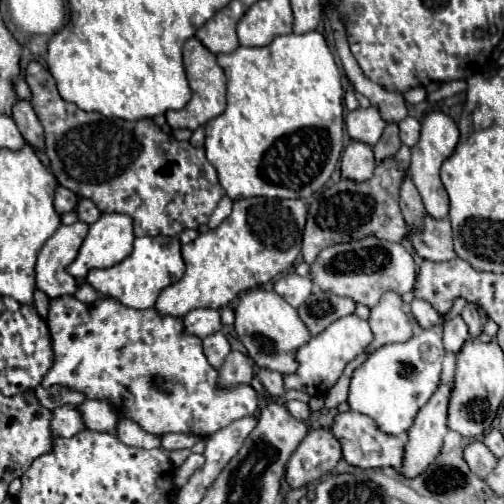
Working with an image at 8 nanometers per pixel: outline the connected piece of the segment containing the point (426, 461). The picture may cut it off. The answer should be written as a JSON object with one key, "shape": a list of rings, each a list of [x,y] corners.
{"shape":[[[452,383],[440,385],[432,399],[416,415],[416,423],[408,431],[408,441],[404,447],[404,461],[400,473],[408,479],[422,475],[428,465],[436,459],[442,447],[442,439],[448,433],[448,395]]]}

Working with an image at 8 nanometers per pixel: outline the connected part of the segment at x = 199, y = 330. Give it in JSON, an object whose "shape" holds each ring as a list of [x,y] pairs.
{"shape":[[[192,309],[190,313],[186,313],[182,317],[182,325],[184,325],[184,331],[188,335],[196,335],[196,337],[204,339],[206,335],[212,335],[212,331],[222,329],[220,311],[216,311],[216,309]]]}

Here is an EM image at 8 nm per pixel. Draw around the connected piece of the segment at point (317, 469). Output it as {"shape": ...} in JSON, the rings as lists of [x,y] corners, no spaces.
{"shape":[[[328,429],[308,431],[286,465],[286,481],[292,489],[304,487],[330,473],[342,459],[340,443]]]}

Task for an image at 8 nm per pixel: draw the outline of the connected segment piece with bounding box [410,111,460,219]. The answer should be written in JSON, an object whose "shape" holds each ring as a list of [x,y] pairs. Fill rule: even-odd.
{"shape":[[[432,111],[424,117],[420,141],[412,147],[410,175],[412,175],[412,181],[416,183],[416,189],[424,201],[426,211],[436,219],[448,217],[448,193],[444,191],[444,185],[440,181],[440,167],[442,167],[444,159],[448,159],[448,155],[452,155],[452,151],[458,143],[458,137],[460,137],[460,133],[458,133],[458,125],[454,123],[454,119],[442,111]]]}

